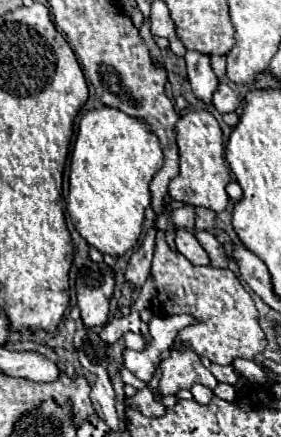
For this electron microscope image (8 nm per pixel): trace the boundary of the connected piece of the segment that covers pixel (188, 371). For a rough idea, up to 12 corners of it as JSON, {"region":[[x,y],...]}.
{"region":[[188,349],[160,363],[156,401],[194,383],[214,389],[216,377]]}

